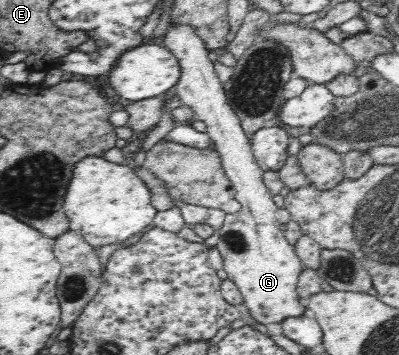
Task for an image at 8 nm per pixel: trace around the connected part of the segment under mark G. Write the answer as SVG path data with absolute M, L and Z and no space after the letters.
M170 23L166 36L159 42L178 59L180 65L180 78L172 93L181 99L183 105L195 110L195 119L206 123L207 135L215 144L224 172L232 181L236 200L240 203L239 211L227 214L219 230L220 237L215 248L225 261L224 270L242 294L243 303L249 308L253 320L267 326L283 323L283 319L303 317L306 309L299 304L300 296L297 294L303 263L285 234L281 233L280 226L279 237L259 237L275 235L275 227L280 223L275 221L278 207L262 180L264 171L253 155L250 138L228 101L224 81L217 76L210 51L205 48L194 27L185 23Z

